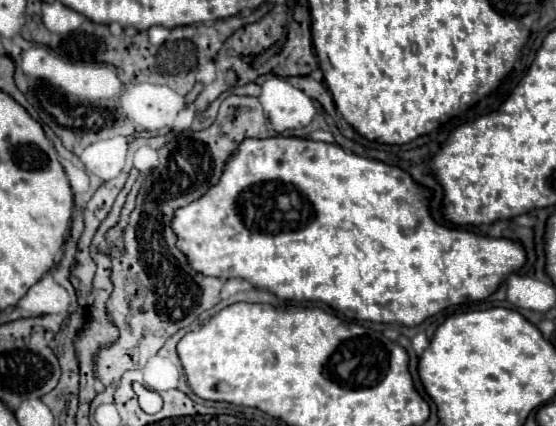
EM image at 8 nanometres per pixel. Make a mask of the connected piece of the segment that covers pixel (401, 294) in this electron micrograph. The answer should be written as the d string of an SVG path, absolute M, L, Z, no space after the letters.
M247 138L243 140L233 156L225 162L223 174L215 186L211 186L201 198L193 200L191 204L175 210L171 218L171 230L177 236L177 248L185 254L187 264L203 274L215 278L241 278L251 282L259 290L267 290L285 302L323 302L333 310L341 312L351 320L369 320L369 322L397 322L403 326L419 326L425 318L463 302L477 302L485 300L489 294L497 290L503 278L525 264L525 250L519 242L505 240L505 238L487 238L459 228L447 228L437 224L427 210L427 200L431 192L413 182L413 178L391 164L379 162L372 158L365 158L353 152L345 152L337 144L323 144L305 138Z

